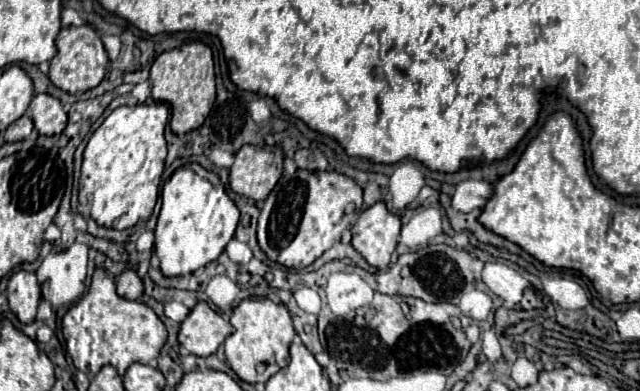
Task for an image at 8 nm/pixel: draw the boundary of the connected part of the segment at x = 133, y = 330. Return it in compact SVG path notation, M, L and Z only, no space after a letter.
M97 267L89 291L63 317L63 337L73 365L85 375L95 375L103 365L111 363L119 375L131 363L149 363L167 341L167 329L151 307L143 301L129 301L117 295L115 279L103 267Z

